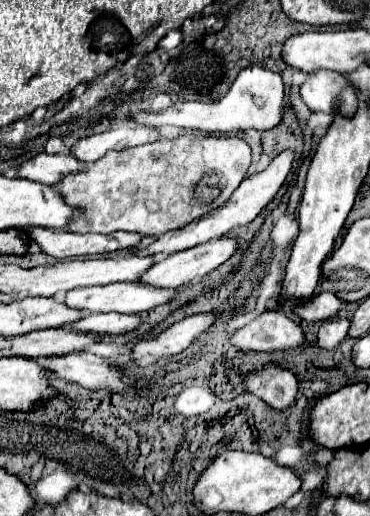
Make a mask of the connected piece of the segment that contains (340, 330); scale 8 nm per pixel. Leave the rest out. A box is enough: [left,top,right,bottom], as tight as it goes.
[317,317,349,349]

